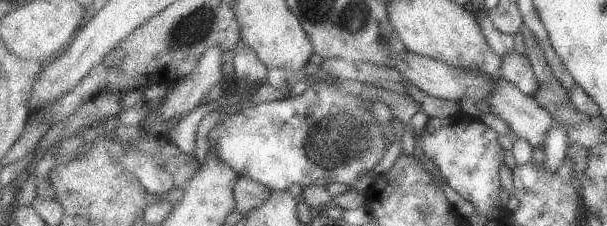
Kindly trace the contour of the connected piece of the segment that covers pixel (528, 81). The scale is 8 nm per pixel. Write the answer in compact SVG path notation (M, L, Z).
M516 48L504 56L502 76L519 85L523 92L536 96L540 84L535 69L528 56L520 53Z

